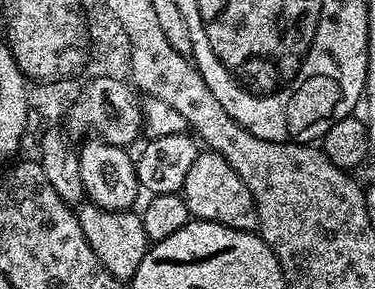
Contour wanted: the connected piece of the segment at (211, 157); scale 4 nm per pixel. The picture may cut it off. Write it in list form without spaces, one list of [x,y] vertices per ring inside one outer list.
[[[212,151],[198,152],[195,164],[187,175],[183,196],[189,208],[190,218],[219,223],[223,227],[242,229],[248,233],[257,228],[257,208],[251,191],[247,191],[243,179],[235,175],[235,167],[231,167],[231,163],[223,159],[223,155]]]

